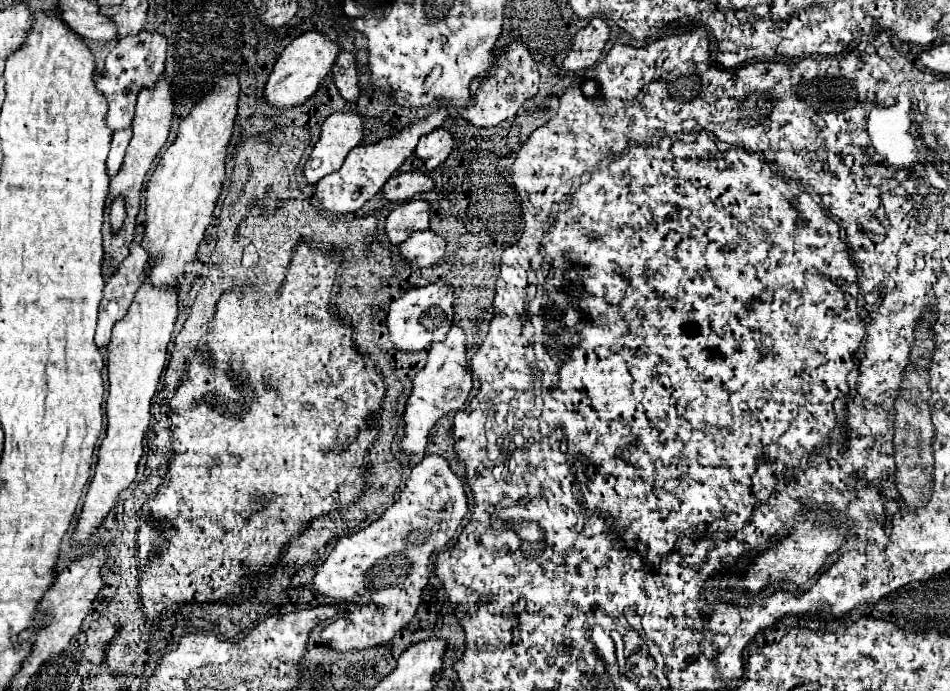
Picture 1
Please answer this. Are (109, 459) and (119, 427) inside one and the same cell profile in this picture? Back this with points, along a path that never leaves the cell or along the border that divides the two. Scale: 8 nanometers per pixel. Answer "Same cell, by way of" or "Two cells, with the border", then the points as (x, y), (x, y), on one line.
Same cell, by way of (112, 442)

